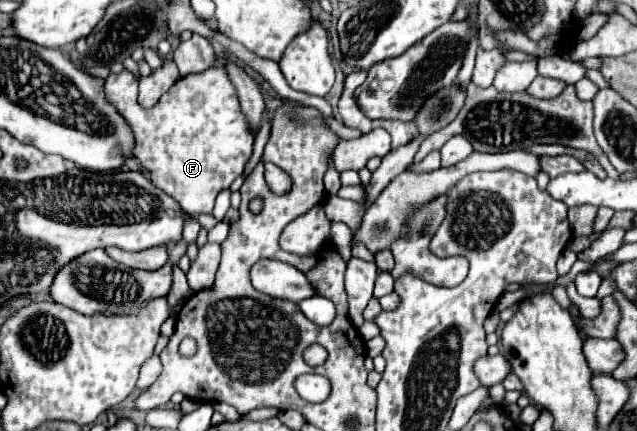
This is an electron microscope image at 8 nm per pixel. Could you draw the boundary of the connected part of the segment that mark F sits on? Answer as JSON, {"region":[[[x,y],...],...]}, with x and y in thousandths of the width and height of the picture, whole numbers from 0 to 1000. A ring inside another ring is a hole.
{"region":[[[347,151],[331,155],[322,169],[281,183],[237,253],[224,253],[215,239],[215,183],[199,160],[184,174],[174,169],[168,179],[165,216],[168,230],[184,248],[184,258],[203,281],[215,327],[209,360],[221,378],[221,387],[234,397],[237,420],[253,439],[294,439],[294,476],[306,476],[306,485],[316,485],[316,494],[331,494],[341,448],[356,439],[375,406],[381,406],[381,392],[397,355],[400,299],[381,267],[372,211]]]}

